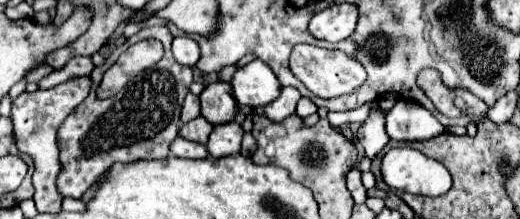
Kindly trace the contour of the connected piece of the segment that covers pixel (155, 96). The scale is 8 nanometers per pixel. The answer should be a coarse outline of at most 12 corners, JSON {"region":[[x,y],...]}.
{"region":[[170,53],[118,95],[92,91],[58,129],[58,189],[80,199],[114,163],[168,157],[192,67]]}

